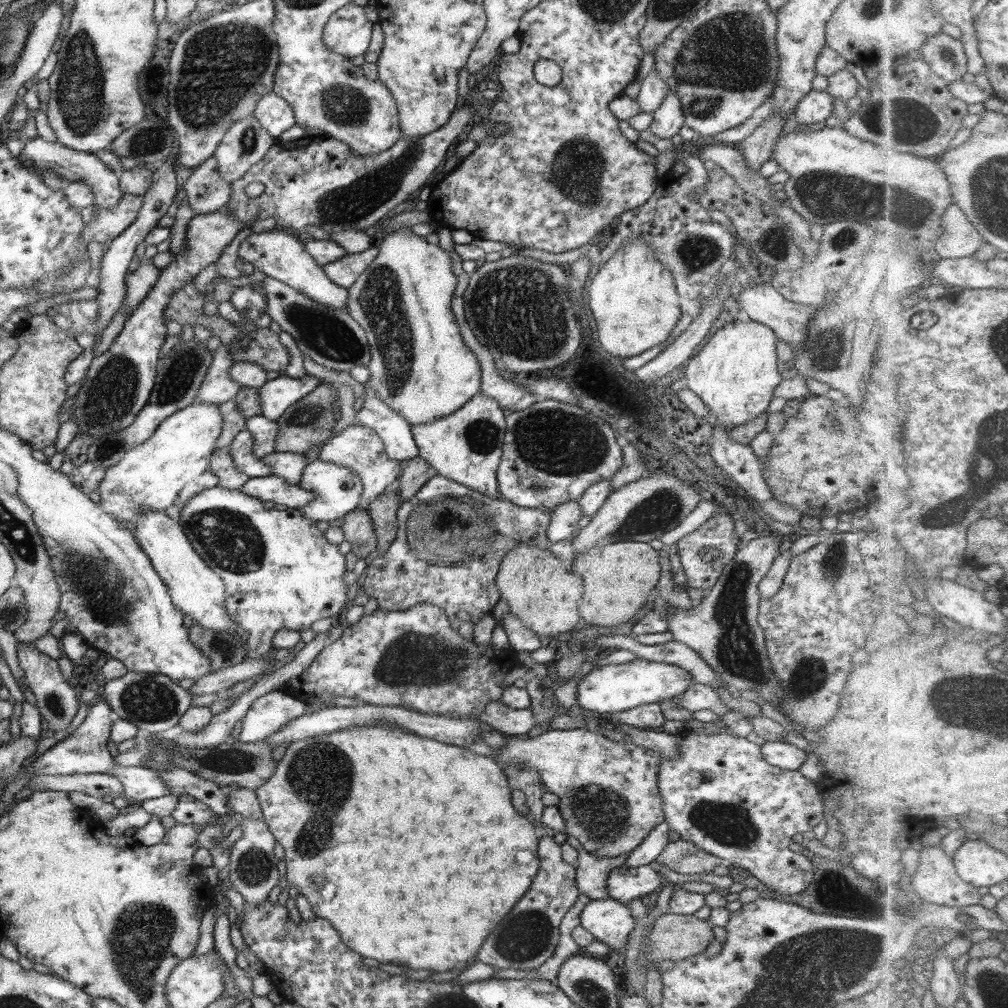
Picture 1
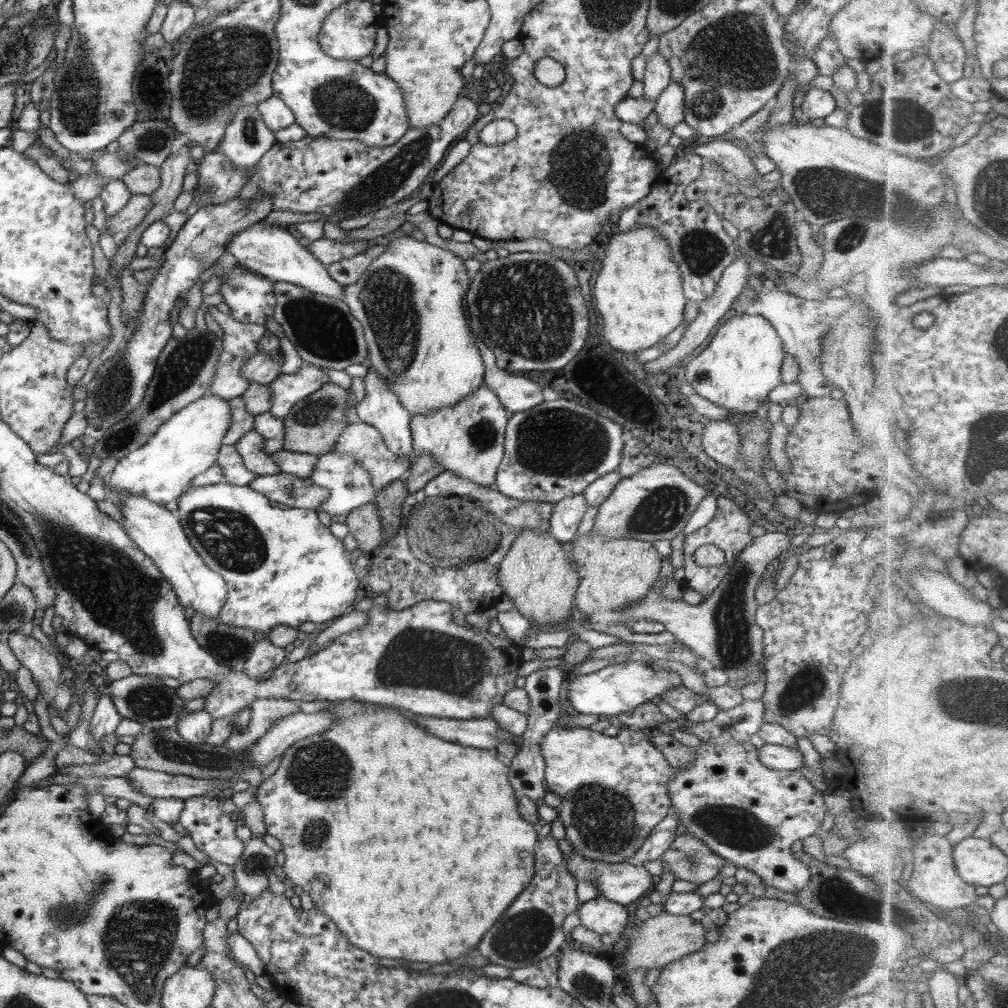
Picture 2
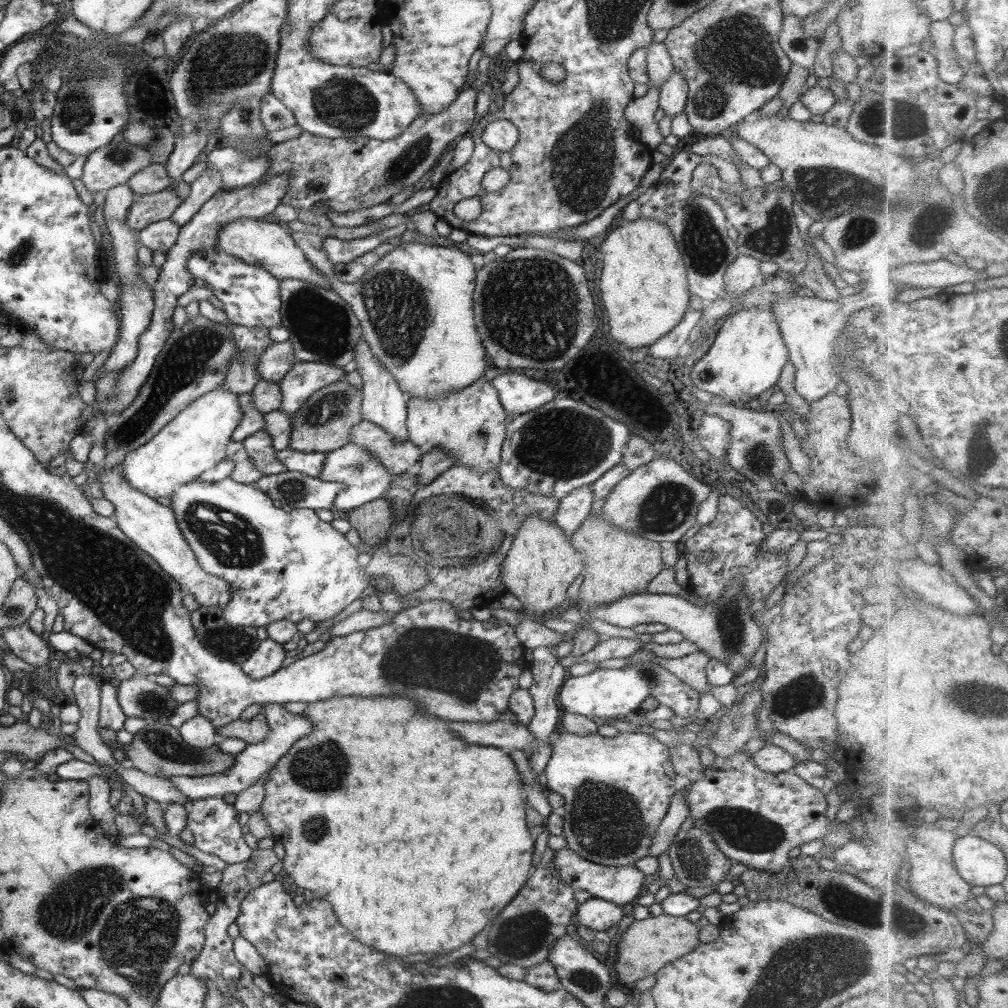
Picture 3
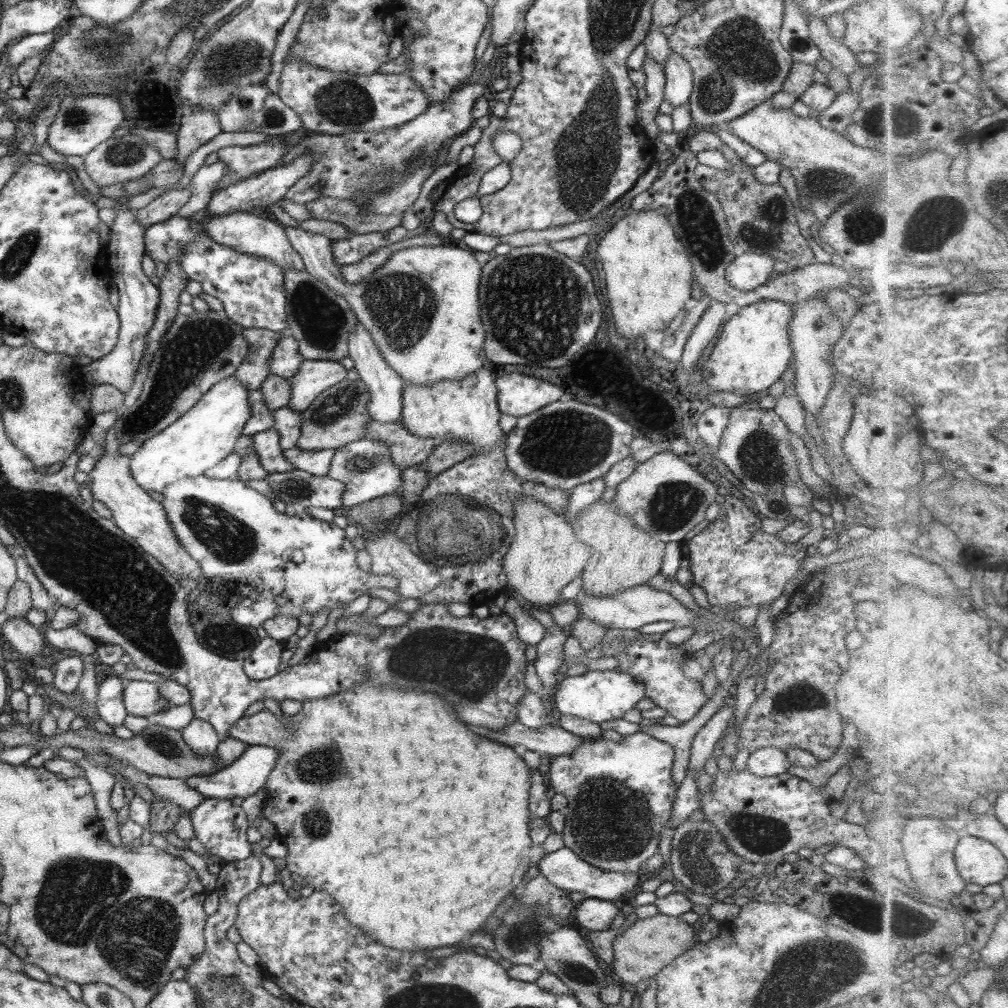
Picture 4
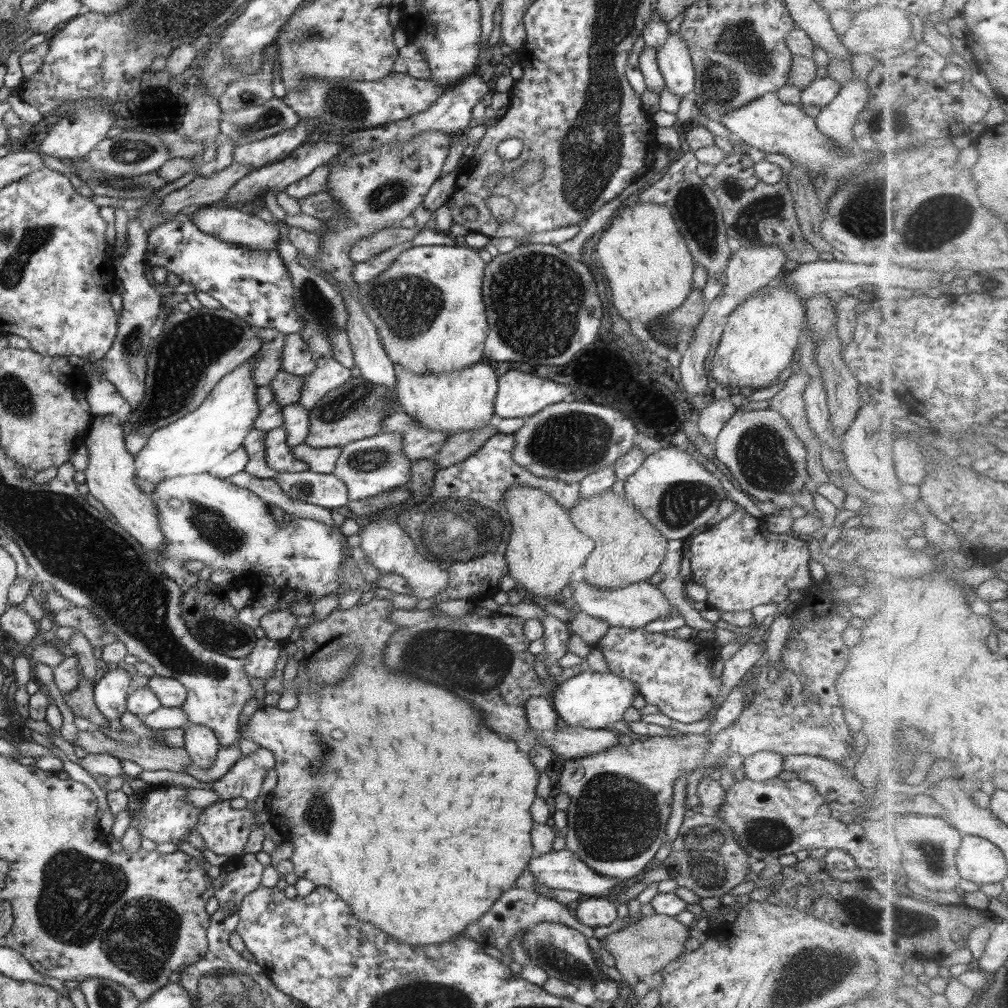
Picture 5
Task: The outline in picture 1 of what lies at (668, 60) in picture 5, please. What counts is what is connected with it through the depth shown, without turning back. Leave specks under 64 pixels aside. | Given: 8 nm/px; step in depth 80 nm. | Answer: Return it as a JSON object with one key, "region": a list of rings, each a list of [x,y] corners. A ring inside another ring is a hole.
{"region":[[[669,91],[663,98],[660,106],[654,111],[654,119],[648,130],[658,138],[669,138],[678,135],[680,128],[685,124],[680,97],[678,93]]]}

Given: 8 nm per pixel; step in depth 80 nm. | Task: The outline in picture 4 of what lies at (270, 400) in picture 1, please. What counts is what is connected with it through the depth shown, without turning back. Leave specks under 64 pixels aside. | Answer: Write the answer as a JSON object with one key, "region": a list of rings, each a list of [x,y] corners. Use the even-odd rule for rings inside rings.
{"region":[[[304,359],[297,373],[289,379],[291,397],[288,407],[300,412],[306,410],[321,392],[346,379],[347,372],[348,369],[338,361]]]}

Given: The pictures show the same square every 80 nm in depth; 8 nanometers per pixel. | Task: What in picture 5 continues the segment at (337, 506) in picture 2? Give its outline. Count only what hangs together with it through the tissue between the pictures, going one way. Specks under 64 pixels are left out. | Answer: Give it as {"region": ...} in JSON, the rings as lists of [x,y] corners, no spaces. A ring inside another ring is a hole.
{"region":[[[378,433],[370,438],[349,442],[342,447],[342,453],[336,461],[334,473],[347,486],[349,500],[368,498],[392,490],[392,487],[408,486],[411,482],[412,460],[404,458],[403,438],[400,433]]]}

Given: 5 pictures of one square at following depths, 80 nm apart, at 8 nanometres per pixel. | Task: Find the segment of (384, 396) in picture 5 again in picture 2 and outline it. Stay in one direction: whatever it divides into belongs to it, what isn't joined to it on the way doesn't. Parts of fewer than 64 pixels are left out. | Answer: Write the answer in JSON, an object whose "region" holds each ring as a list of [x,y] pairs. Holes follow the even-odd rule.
{"region":[[[328,382],[296,403],[282,418],[285,426],[283,450],[314,454],[319,458],[334,451],[340,435],[349,424],[346,421],[346,408],[347,404],[354,399],[354,394],[349,392],[351,392],[350,388],[342,388],[338,384]]]}

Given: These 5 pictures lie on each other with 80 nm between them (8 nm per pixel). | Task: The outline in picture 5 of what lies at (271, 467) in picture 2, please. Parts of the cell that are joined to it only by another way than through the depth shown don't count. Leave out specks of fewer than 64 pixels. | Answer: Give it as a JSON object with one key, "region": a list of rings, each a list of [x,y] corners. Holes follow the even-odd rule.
{"region":[[[284,428],[268,430],[265,433],[265,448],[267,463],[277,472],[304,472],[309,464],[292,456],[288,435]]]}

